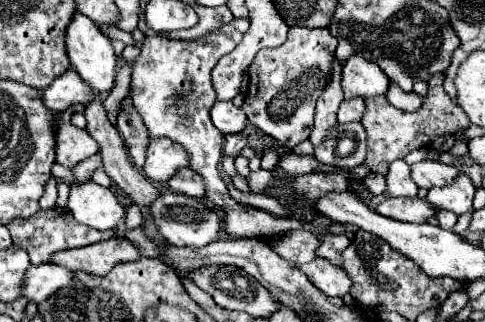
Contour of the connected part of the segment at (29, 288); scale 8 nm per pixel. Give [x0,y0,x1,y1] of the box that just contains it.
[24,264,72,302]

